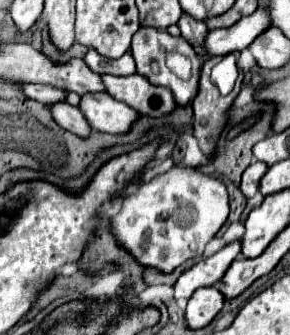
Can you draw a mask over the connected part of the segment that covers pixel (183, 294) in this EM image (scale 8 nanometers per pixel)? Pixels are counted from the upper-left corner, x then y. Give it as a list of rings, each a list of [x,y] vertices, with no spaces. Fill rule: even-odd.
[[[233,241],[233,243],[225,245],[223,249],[219,249],[215,255],[199,261],[191,269],[183,271],[177,279],[177,283],[173,285],[175,299],[189,299],[197,289],[215,285],[219,279],[223,279],[225,271],[237,259],[239,253],[241,253],[241,241]]]

